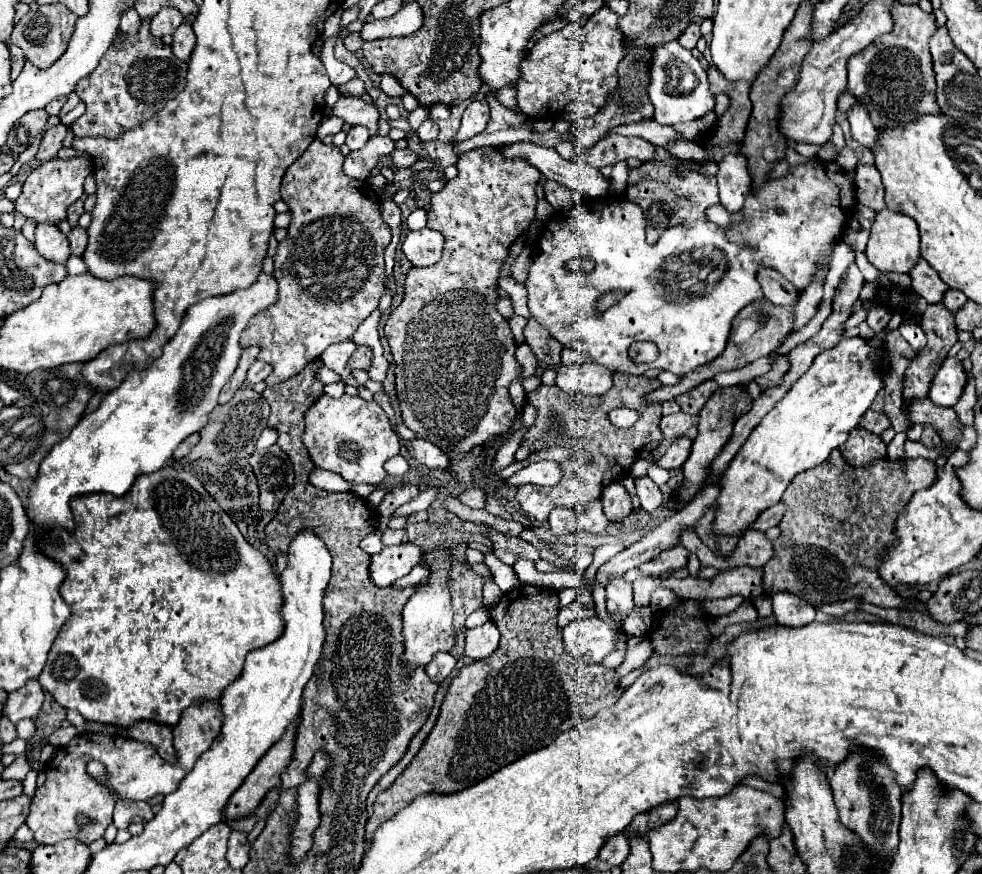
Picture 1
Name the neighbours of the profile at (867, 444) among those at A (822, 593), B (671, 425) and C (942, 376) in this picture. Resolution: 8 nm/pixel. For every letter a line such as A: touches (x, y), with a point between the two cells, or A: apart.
A: touches (858, 465)
B: apart
C: apart

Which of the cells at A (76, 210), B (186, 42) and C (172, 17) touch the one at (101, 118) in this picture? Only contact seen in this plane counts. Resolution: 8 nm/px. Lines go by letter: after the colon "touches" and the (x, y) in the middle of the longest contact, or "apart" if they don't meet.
A: apart
B: touches (176, 56)
C: touches (151, 31)

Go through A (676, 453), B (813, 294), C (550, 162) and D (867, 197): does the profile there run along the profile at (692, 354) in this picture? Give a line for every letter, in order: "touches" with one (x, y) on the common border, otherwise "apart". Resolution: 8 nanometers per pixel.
A: apart
B: touches (815, 277)
C: touches (598, 198)
D: touches (854, 191)

